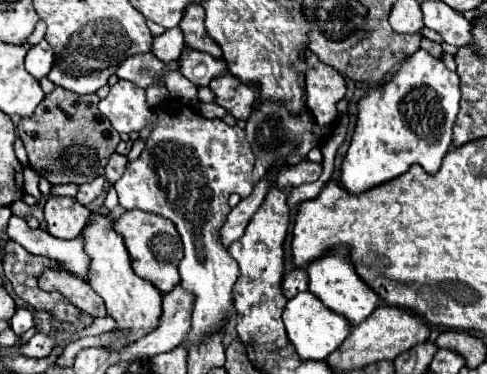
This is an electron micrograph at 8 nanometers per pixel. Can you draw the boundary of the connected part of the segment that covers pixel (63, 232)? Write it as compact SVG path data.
M50 197L44 205L46 231L60 239L74 239L88 217L90 211L72 197Z

